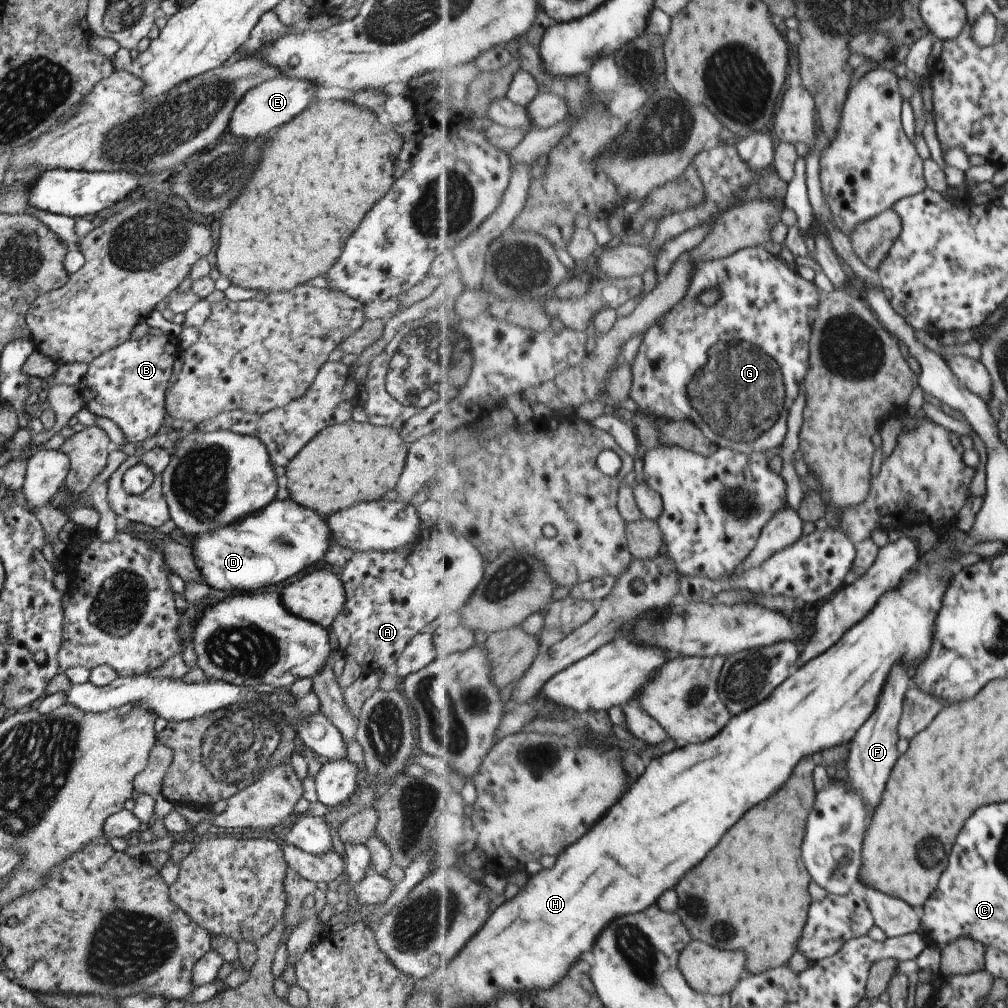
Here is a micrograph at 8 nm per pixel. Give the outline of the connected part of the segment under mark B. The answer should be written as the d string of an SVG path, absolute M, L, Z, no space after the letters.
M150 330L140 340L124 342L117 348L104 352L89 363L88 371L81 382L80 392L84 408L98 417L106 417L114 421L126 436L126 442L144 442L146 438L154 436L165 424L166 418L166 392L168 381L173 374L173 365L181 354L179 338L162 331Z

